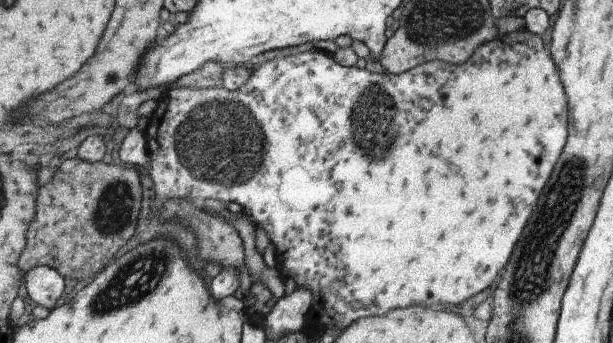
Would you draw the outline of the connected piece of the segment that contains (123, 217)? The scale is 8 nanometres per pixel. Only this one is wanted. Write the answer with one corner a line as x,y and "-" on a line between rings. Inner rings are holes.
81,158
65,160
59,168
58,173
53,176
53,180
47,186
43,187
42,194
38,196
40,198
38,200
38,214
36,214
36,220
34,220
30,232
28,232
28,248
26,248
26,252
24,252
24,256
22,256
20,262
23,272
27,274
36,267
46,265
59,270
64,275
64,278
80,282
93,275
97,277
107,266
110,266
110,263
115,260
114,258
118,254
118,250
124,248
134,238
136,228
138,228
138,220
140,220
140,212
142,212
142,192
146,190
146,185
142,189
142,172
139,169
138,166
126,166
126,164
121,166
120,164
107,164
106,162
97,162
94,164
93,162
86,162

